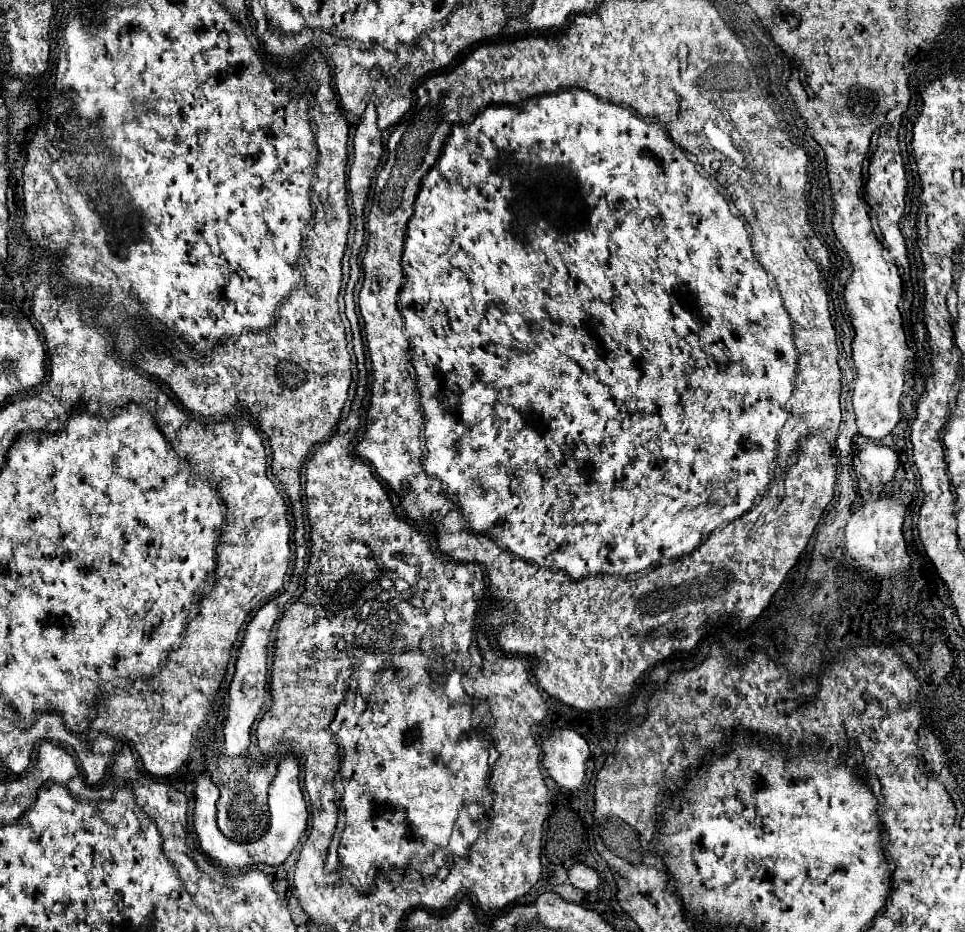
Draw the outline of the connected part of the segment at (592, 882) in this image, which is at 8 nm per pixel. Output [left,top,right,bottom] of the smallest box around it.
[567,863,599,891]

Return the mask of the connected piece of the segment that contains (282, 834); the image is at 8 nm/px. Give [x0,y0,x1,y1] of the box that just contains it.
[193,753,307,871]

